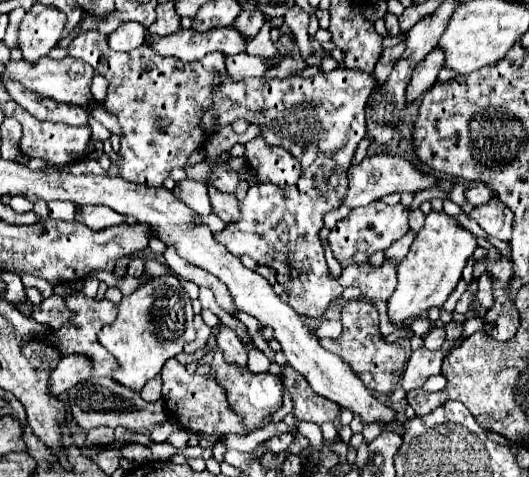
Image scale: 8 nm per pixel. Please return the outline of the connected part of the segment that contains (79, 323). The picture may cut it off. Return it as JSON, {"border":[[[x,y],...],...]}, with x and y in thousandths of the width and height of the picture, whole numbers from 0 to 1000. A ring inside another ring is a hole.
{"border":[[[142,614],[134,618],[127,631],[127,644],[138,652],[138,677],[130,686],[115,686],[112,694],[100,694],[104,702],[96,702],[96,719],[104,719],[104,727],[115,736],[115,744],[134,744],[134,740],[153,740],[153,744],[164,744],[176,753],[176,782],[183,790],[198,790],[198,786],[210,786],[210,778],[217,778],[217,748],[198,736],[198,727],[183,715],[183,698],[195,681],[217,673],[217,660],[221,660],[221,639],[195,627],[195,631],[183,631],[183,627],[168,627],[161,623],[157,614]]]}

